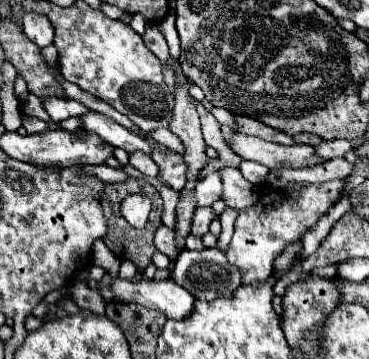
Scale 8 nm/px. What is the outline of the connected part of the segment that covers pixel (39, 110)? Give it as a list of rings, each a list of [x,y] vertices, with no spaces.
[[[30,93],[26,100],[21,103],[20,108],[24,112],[24,114],[34,116],[45,121],[49,125],[49,129],[61,129],[60,123],[54,123],[51,120],[51,118],[42,106],[40,98],[36,97],[34,94]]]

